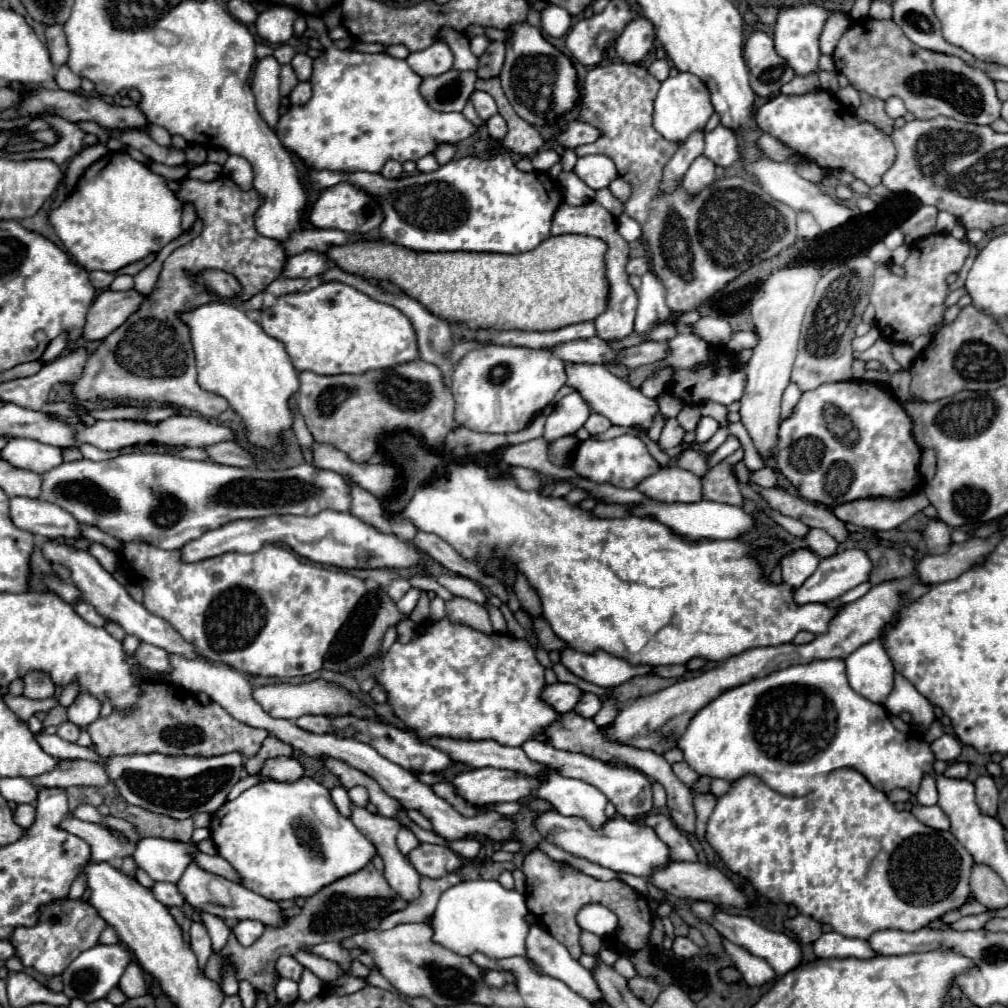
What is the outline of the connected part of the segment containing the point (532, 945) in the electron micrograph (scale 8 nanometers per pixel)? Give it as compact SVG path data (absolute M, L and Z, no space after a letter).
M537 924L531 926L527 936L527 956L541 968L543 974L565 982L573 992L589 1002L605 1002L605 996L597 988L593 974L573 960L569 950Z

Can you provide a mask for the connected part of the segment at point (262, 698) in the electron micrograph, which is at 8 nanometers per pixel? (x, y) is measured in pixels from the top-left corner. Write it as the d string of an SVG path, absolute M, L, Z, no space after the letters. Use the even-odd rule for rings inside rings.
M313 680L313 682L305 682L305 684L297 684L297 686L293 686L293 684L261 686L261 688L253 690L253 698L273 718L295 720L295 718L305 716L305 714L335 714L335 712L351 712L351 714L357 714L357 716L375 718L375 714L371 710L367 710L359 700L351 698L349 692L345 692L343 688L339 688L335 684L329 684L325 680Z

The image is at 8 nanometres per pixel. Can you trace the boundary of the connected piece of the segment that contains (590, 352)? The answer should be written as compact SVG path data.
M599 336L585 338L585 340L571 340L547 350L567 364L579 364L579 362L605 364L605 362L615 362L615 356L619 354L617 350L611 350L609 344Z

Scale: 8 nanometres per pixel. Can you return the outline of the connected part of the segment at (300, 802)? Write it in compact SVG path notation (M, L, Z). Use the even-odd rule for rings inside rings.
M303 776L295 782L261 782L245 790L235 800L225 802L211 818L211 838L217 846L217 852L239 872L241 884L269 900L287 900L287 898L307 898L319 892L323 886L359 872L377 856L377 848L367 840L349 818L343 818L325 786L315 782L309 776Z

